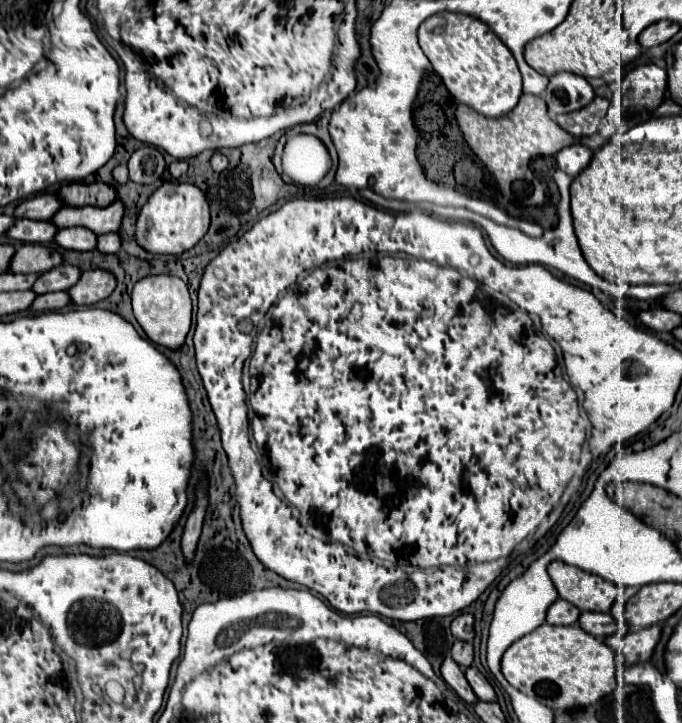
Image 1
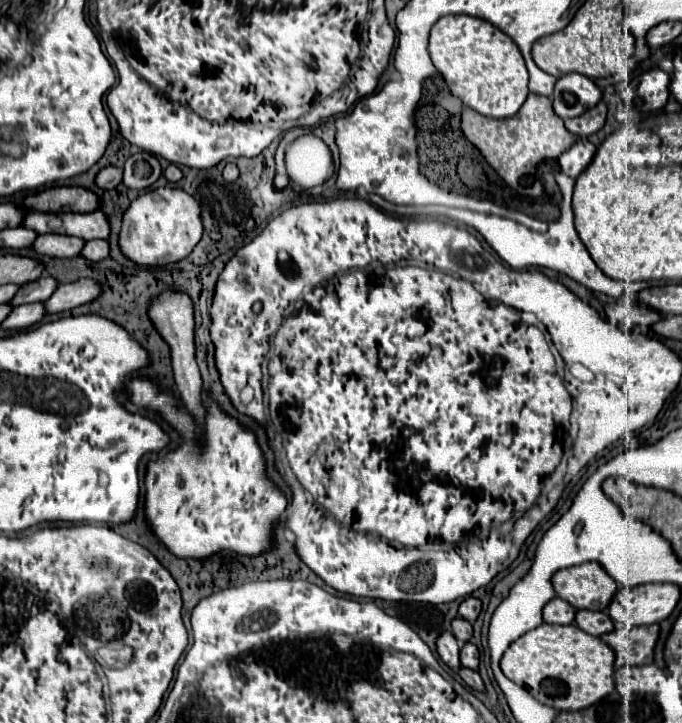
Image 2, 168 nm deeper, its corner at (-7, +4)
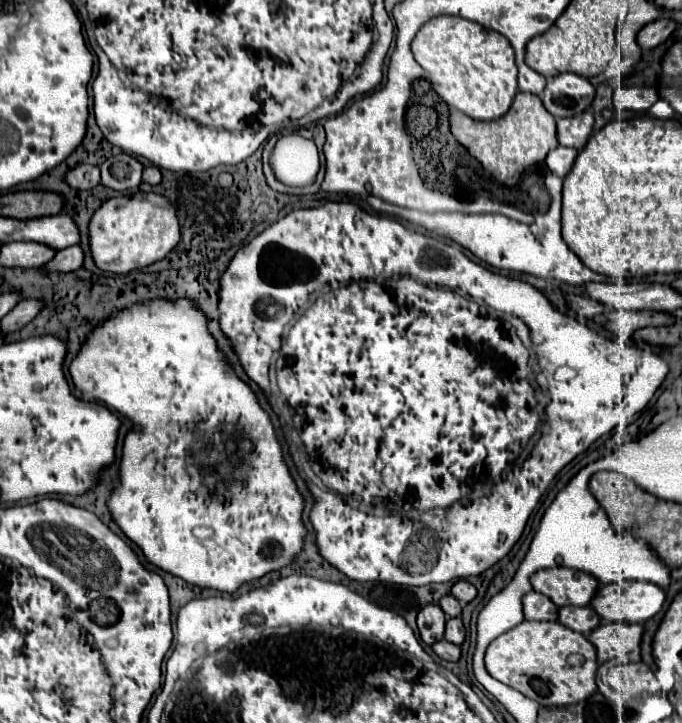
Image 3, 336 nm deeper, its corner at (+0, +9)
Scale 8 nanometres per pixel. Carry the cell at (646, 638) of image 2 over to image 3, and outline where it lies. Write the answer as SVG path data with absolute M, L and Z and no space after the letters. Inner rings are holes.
M602 623L588 639L596 647L598 663L618 659L620 663L640 661L640 639L644 627L640 623Z

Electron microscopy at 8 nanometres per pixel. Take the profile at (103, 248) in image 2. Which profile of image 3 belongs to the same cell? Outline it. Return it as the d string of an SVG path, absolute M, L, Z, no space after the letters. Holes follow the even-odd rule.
M72 245L68 249L62 249L54 255L54 259L46 265L50 271L76 271L84 263L84 251L80 245Z

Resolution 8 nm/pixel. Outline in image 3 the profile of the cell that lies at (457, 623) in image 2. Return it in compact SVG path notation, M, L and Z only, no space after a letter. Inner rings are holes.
M446 595L440 599L440 607L446 613L446 617L460 617L462 615L462 605L456 601L452 595Z

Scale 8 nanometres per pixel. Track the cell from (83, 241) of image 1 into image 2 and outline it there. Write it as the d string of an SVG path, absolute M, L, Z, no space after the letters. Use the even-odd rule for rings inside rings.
M43 234L37 236L33 242L33 252L39 256L51 256L51 258L75 258L79 256L79 250L85 242L79 242L77 238L59 238L59 234Z

